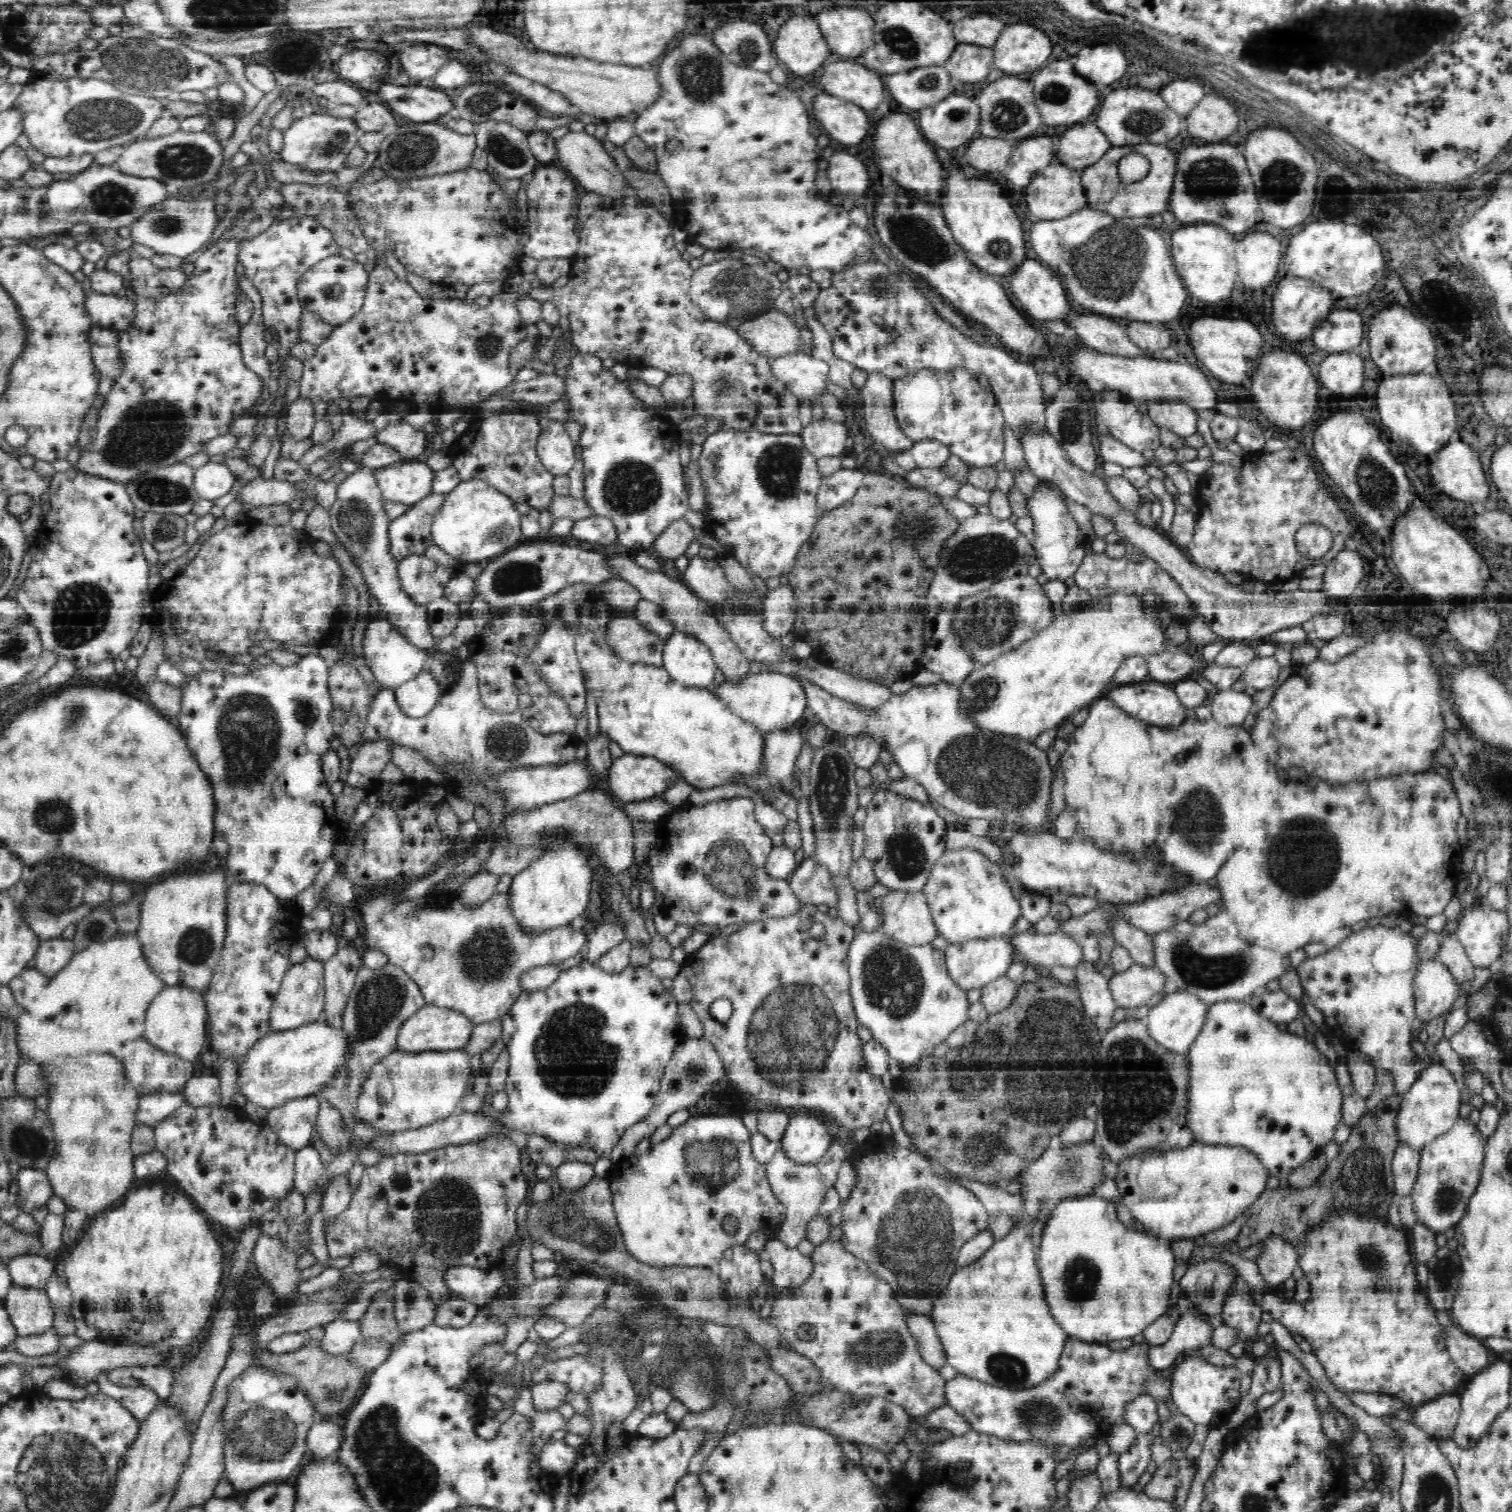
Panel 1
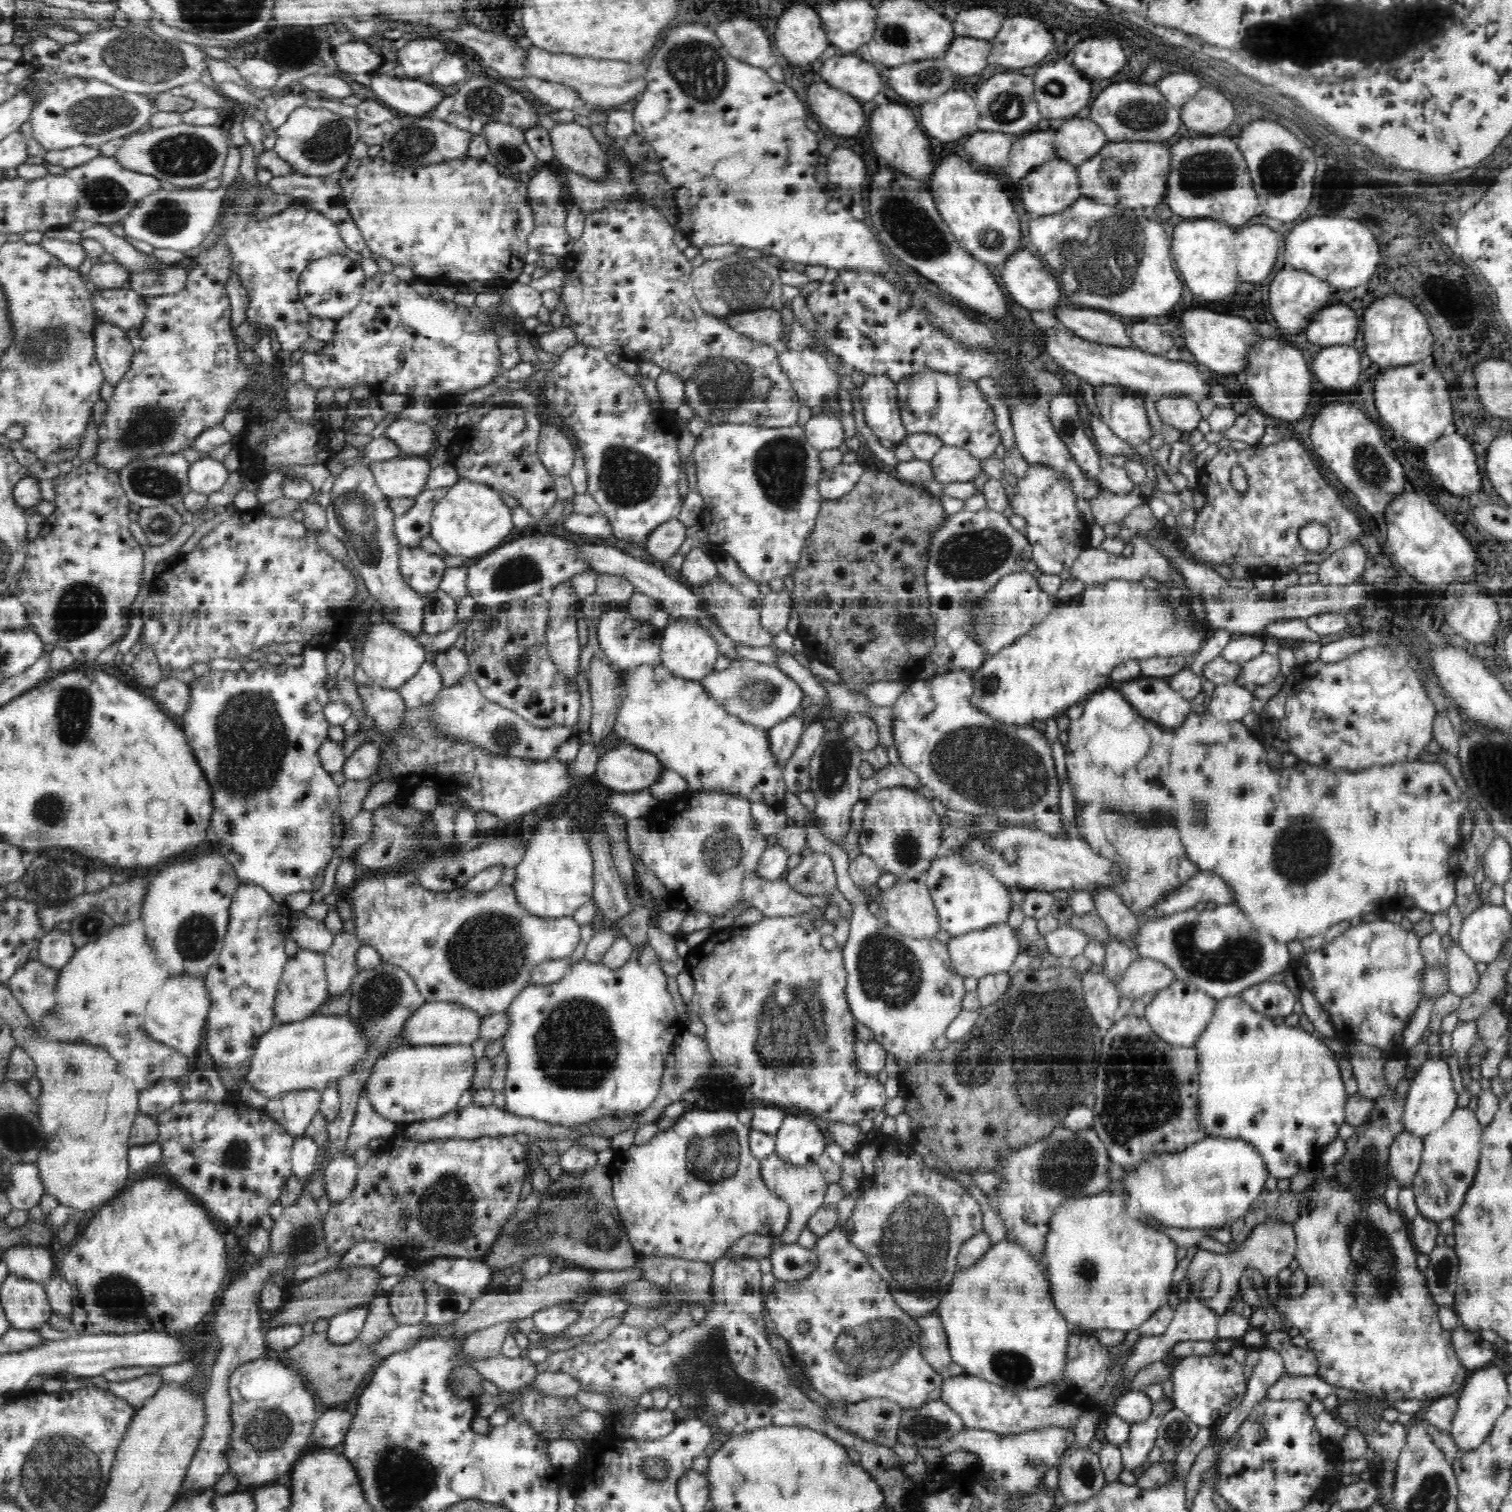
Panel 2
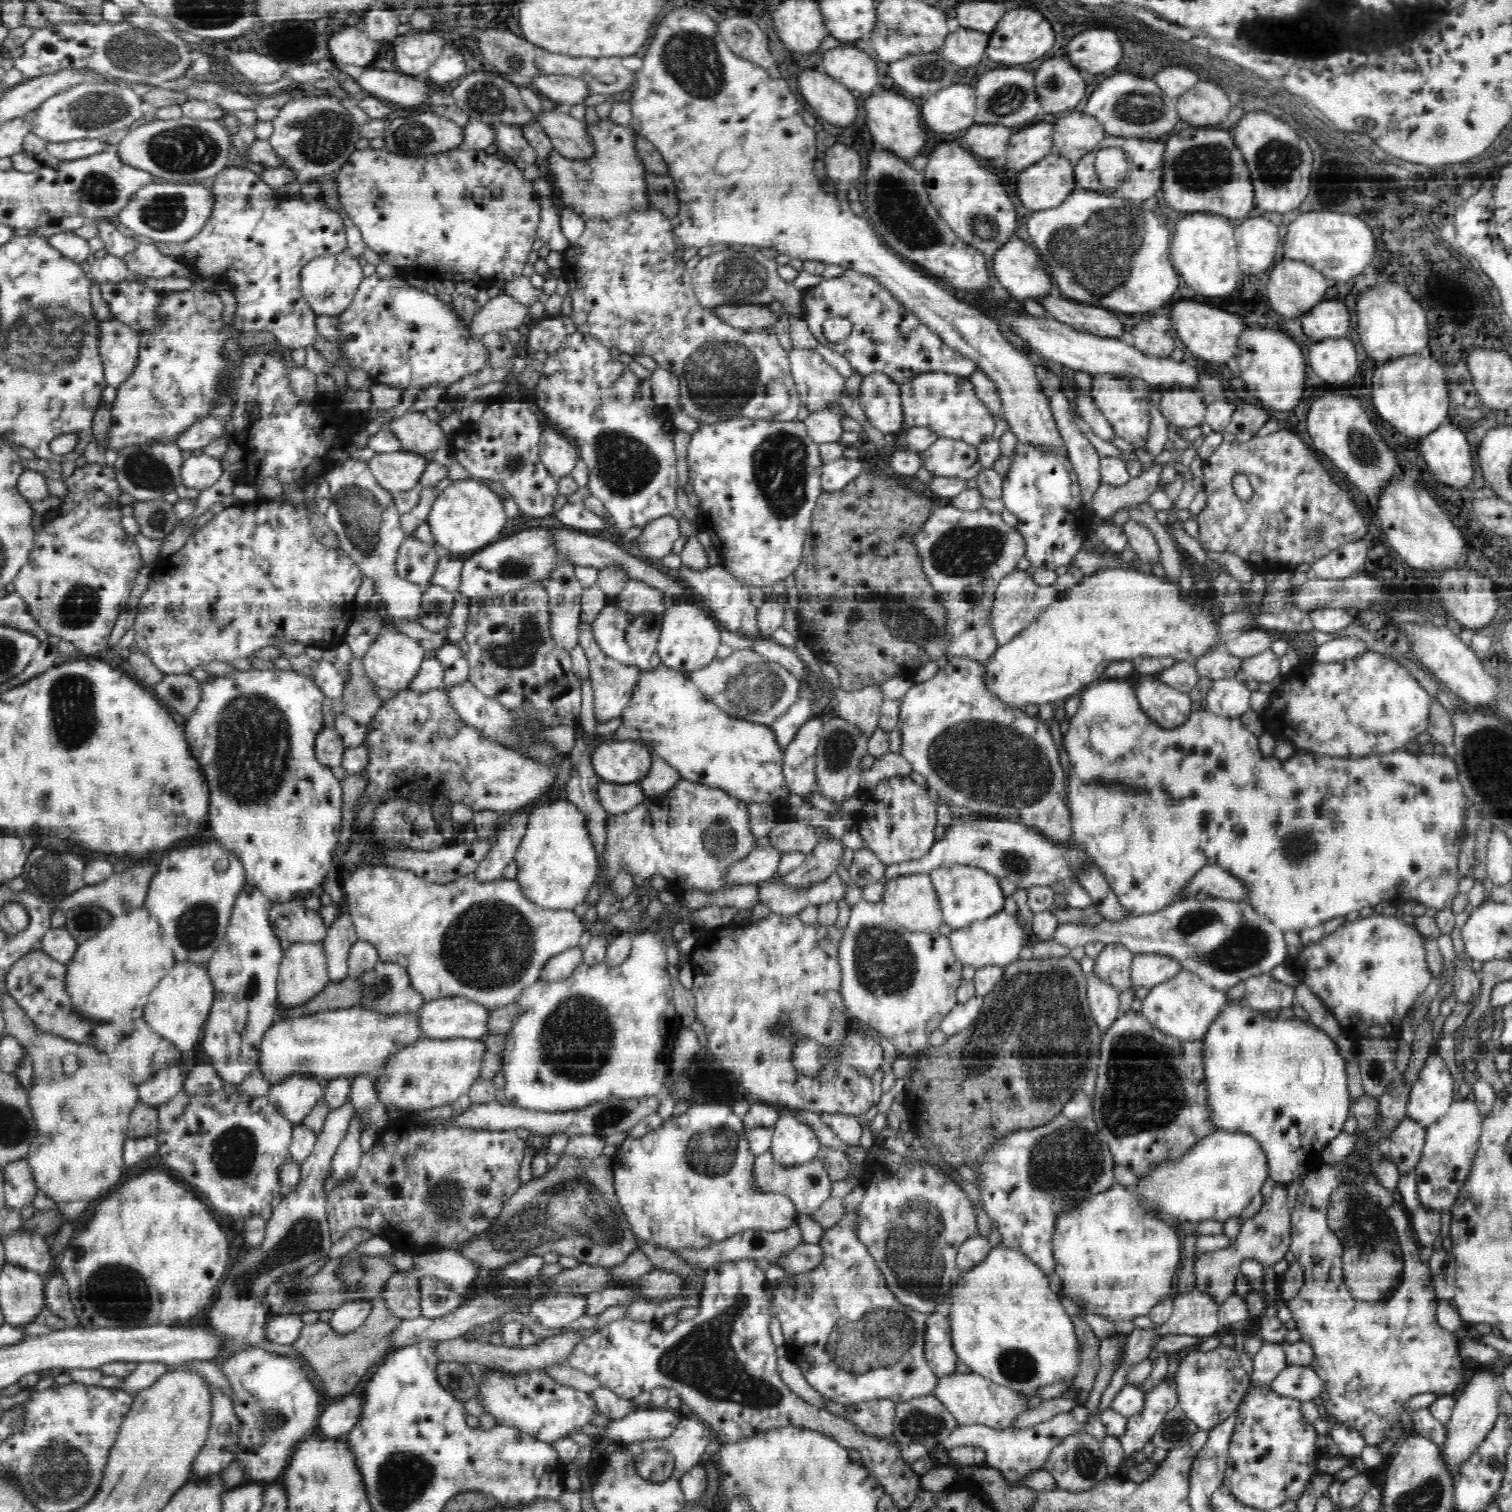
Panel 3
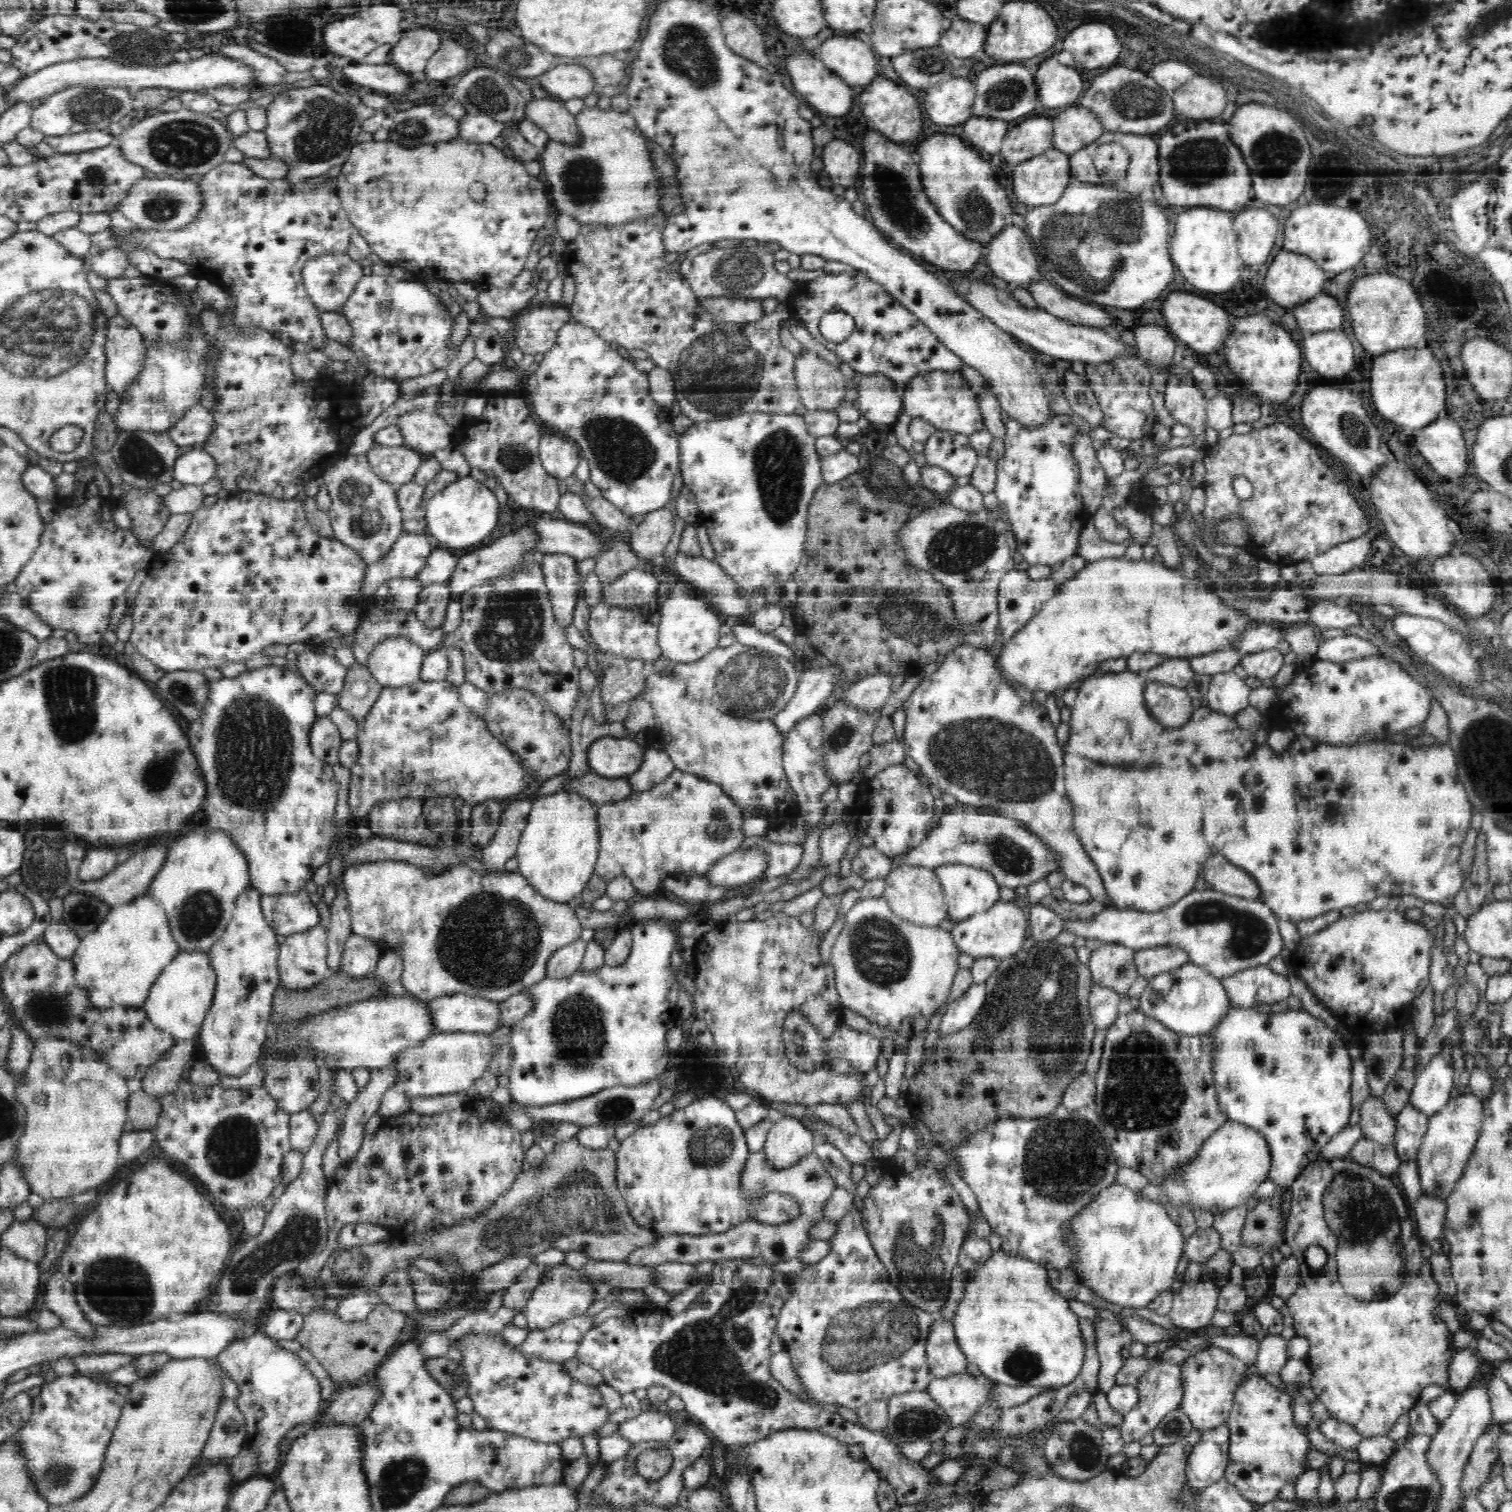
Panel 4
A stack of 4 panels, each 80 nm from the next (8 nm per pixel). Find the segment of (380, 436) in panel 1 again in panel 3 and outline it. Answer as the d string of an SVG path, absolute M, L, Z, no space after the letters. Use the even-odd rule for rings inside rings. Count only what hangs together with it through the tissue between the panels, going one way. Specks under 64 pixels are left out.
M408 410L400 418L390 421L388 429L400 439L402 450L419 455L446 448L453 437L446 437L439 420L428 419L426 413Z

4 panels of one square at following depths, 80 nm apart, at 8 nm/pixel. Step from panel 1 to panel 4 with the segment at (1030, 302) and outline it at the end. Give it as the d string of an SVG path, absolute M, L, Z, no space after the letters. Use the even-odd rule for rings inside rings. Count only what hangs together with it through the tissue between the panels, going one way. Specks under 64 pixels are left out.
M1014 223L1008 224L998 237L991 240L986 255L992 272L1007 284L1015 284L1016 288L1028 290L1036 281L1044 280L1028 236Z

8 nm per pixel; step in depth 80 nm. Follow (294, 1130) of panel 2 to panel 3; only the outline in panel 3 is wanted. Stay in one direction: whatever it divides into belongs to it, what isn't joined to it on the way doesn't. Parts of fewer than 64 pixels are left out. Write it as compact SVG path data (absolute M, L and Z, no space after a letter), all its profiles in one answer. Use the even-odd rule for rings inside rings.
M296 1076L275 1089L268 1090L267 1098L281 1117L294 1126L304 1122L324 1094L324 1089L314 1078Z

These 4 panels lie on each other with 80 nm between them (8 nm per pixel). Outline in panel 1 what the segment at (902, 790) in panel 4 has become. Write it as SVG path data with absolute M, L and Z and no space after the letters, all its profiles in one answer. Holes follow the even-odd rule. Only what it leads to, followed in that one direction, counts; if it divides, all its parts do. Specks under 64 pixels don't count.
M878 790L865 810L863 858L873 862L877 884L889 892L922 892L931 870L946 852L949 825L928 803L888 790Z

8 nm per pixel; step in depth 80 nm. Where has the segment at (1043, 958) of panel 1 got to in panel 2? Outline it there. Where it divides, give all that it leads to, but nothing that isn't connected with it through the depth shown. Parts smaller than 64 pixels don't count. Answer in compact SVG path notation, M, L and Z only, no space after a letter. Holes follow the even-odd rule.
M1057 928L1048 934L1044 934L1046 946L1049 950L1046 955L1052 954L1064 963L1069 963L1072 958L1083 954L1083 950L1092 940L1090 935L1076 928Z

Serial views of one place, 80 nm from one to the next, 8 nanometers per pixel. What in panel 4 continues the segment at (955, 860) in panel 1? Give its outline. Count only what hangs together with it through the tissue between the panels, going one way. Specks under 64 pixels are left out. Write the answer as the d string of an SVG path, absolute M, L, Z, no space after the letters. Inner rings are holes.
M946 863L943 866L936 867L934 873L936 873L936 880L940 881L940 886L944 889L944 904L948 913L947 918L954 923L966 921L976 913L987 912L992 905L999 901L1000 885L984 869L959 863Z

